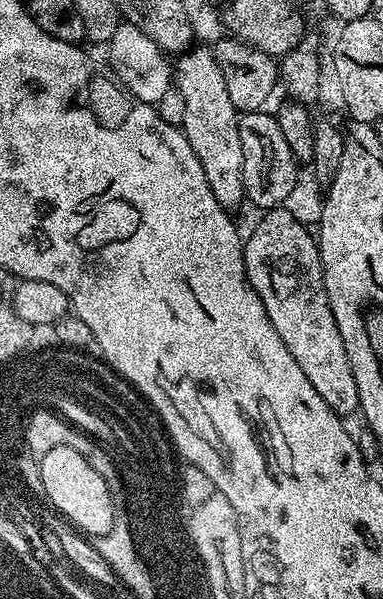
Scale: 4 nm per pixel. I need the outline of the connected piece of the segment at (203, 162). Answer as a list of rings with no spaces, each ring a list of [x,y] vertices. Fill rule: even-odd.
[[[197,46],[177,55],[172,66],[173,85],[180,96],[184,96],[184,124],[180,129],[186,135],[188,144],[192,144],[192,152],[196,152],[200,168],[204,168],[204,176],[208,180],[208,188],[212,188],[212,196],[216,196],[221,206],[233,208],[243,205],[246,197],[244,148],[240,148],[238,127],[240,111],[232,104],[232,96],[228,96],[224,72],[220,72],[220,64],[213,49],[206,47],[205,50],[204,47]]]

